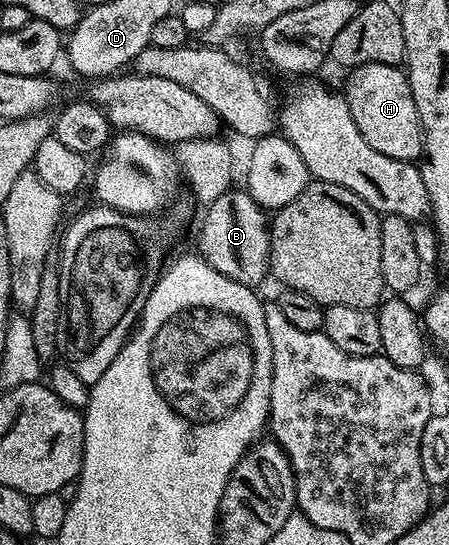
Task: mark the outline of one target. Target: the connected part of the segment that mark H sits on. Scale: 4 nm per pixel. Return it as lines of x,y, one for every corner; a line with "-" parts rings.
370,63
350,68
348,75
351,76
347,79
345,98
349,105
349,113
353,113
353,121
357,121
357,129
361,129
361,137
365,137
365,141
369,141
369,145
373,145
373,149
377,149
377,153
385,157
418,160
423,154
423,137
419,130
417,105
413,105
413,93
409,89
406,74
393,65

